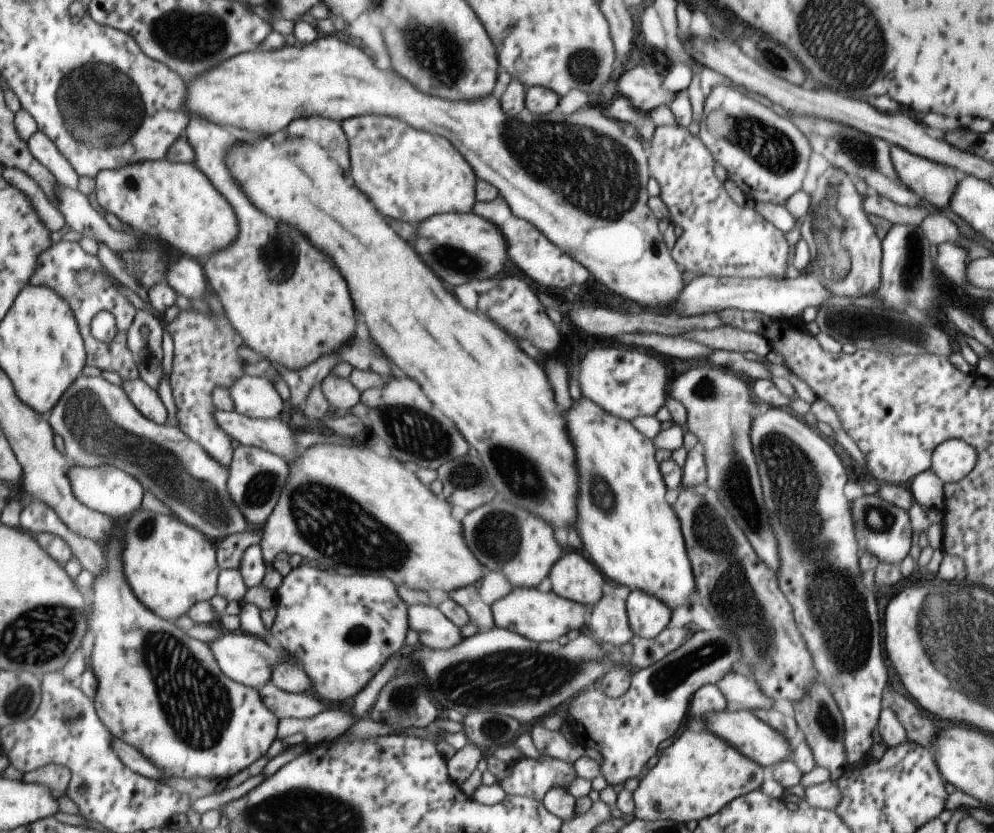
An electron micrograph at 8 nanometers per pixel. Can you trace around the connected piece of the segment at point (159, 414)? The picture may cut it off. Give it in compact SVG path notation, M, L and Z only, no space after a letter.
M142 377L138 380L123 380L122 384L144 416L161 425L168 422L169 406L162 398L161 392L153 385L148 384Z

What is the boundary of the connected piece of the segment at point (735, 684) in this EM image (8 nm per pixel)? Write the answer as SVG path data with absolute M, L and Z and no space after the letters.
M730 672L720 683L718 688L724 693L730 702L738 702L744 710L760 710L760 708L771 708L774 706L774 700L770 700L758 682L754 678L748 678L748 675Z

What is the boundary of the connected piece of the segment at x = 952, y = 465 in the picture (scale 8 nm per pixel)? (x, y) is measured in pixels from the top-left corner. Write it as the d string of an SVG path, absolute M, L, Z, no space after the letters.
M948 439L934 449L931 471L944 484L964 480L978 464L978 450L962 439Z

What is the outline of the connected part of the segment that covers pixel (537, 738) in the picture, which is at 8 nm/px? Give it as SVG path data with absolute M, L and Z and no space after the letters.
M542 724L534 726L530 732L530 738L538 752L550 758L564 760L568 764L576 762L586 754L584 747L569 741L561 730L548 730Z

